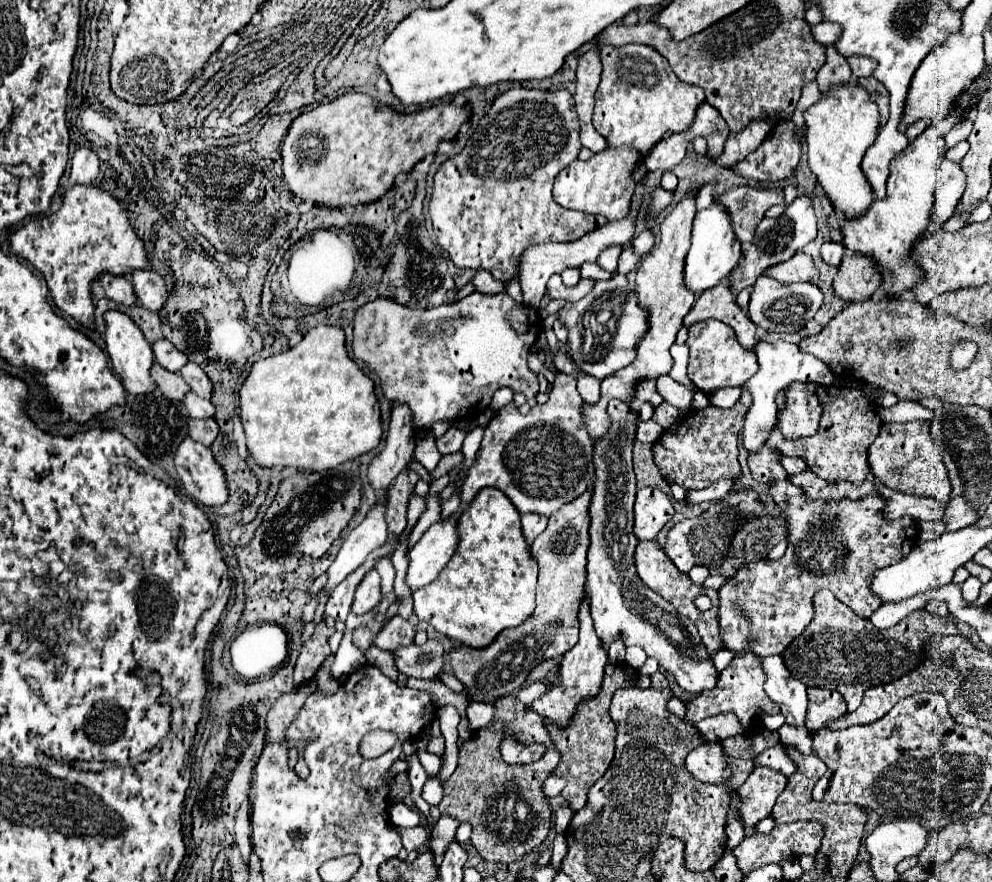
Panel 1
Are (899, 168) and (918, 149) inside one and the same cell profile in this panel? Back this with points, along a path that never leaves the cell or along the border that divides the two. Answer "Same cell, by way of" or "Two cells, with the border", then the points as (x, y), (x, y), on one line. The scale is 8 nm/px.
Same cell, by way of (910, 156)

